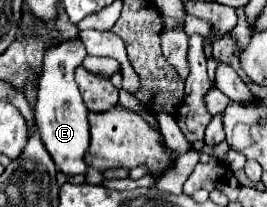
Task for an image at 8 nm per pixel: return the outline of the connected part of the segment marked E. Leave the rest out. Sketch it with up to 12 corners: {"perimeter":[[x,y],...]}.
{"perimeter":[[79,38],[45,50],[35,120],[65,174],[87,174]]}

